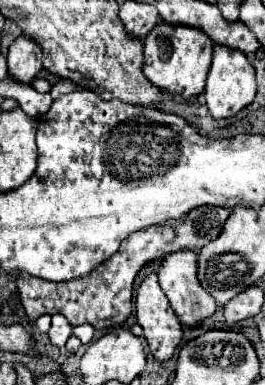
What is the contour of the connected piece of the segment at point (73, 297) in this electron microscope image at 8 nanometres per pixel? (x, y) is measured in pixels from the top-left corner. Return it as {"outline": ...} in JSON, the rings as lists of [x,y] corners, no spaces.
{"outline":[[[200,206],[194,208],[186,218],[180,218],[178,222],[170,220],[158,226],[150,226],[146,230],[138,230],[138,234],[130,234],[126,242],[118,248],[114,256],[110,256],[102,266],[92,270],[90,274],[82,278],[74,278],[70,282],[46,282],[40,278],[34,278],[30,274],[16,274],[16,286],[22,298],[24,312],[30,320],[40,318],[42,314],[62,314],[68,318],[72,326],[78,324],[92,324],[96,330],[120,326],[130,318],[132,312],[132,288],[136,274],[150,262],[162,260],[166,254],[178,252],[178,250],[202,250],[210,240],[218,238],[226,218],[230,216],[230,210],[220,206]]]}

